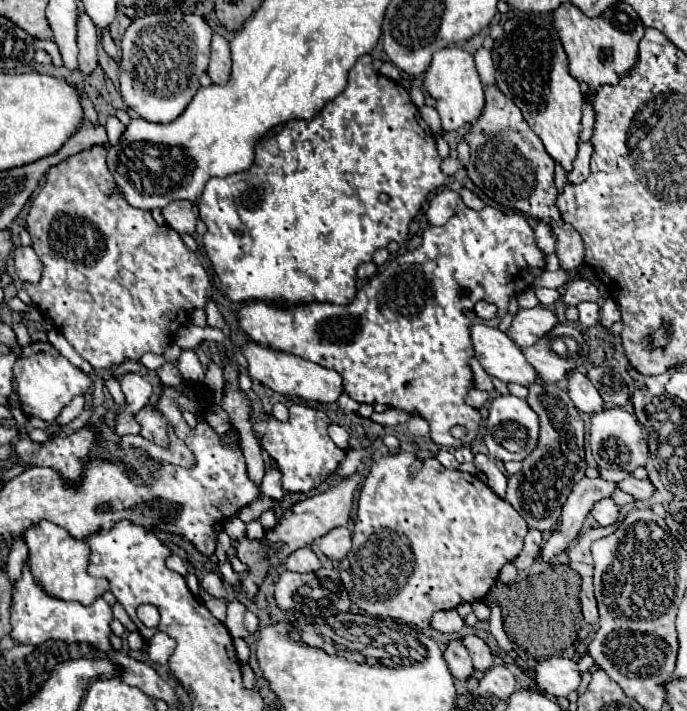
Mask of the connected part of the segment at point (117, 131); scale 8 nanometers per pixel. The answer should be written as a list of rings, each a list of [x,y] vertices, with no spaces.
[[[110,116],[110,118],[108,118],[108,122],[106,122],[106,132],[108,132],[110,144],[116,144],[116,142],[118,142],[120,134],[124,132],[124,128],[126,128],[126,126],[124,126],[116,116]]]

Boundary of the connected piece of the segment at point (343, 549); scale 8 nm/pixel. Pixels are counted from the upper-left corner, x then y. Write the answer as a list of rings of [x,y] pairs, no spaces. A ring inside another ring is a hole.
[[[340,526],[340,528],[334,528],[318,540],[318,548],[330,558],[330,560],[342,560],[348,550],[350,550],[350,532],[348,528]]]

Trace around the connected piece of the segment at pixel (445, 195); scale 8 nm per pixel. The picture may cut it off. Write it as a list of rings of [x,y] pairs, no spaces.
[[[440,188],[434,198],[430,200],[430,206],[428,206],[428,222],[434,224],[434,226],[440,226],[440,224],[446,224],[454,212],[456,212],[456,204],[458,204],[460,196],[456,190],[450,190],[450,188]]]

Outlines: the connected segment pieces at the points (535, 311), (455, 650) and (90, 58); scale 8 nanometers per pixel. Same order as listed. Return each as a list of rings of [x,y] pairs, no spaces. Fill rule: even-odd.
[[[544,306],[536,308],[520,308],[514,314],[512,326],[508,330],[508,336],[520,346],[532,346],[538,338],[542,338],[546,332],[550,332],[556,326],[556,318],[552,310]]]
[[[452,640],[444,650],[444,660],[450,668],[450,674],[458,680],[468,680],[474,672],[472,660],[468,656],[468,650],[462,646],[460,640]]]
[[[82,10],[78,14],[80,14],[78,18],[78,48],[80,48],[78,70],[84,76],[88,76],[98,66],[98,34],[90,16],[86,16]]]

